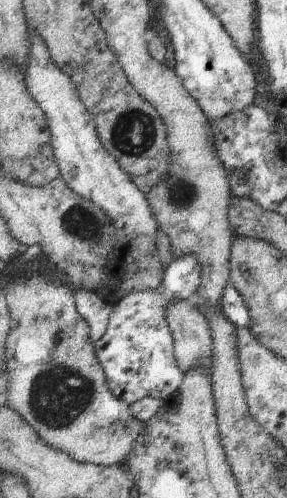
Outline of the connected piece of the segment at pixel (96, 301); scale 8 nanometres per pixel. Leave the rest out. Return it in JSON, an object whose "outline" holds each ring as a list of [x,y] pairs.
{"outline":[[[73,289],[73,291],[77,312],[87,321],[90,337],[93,341],[99,340],[108,327],[114,300],[101,298],[97,293],[87,289]]]}

